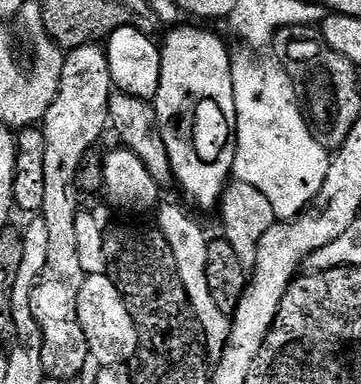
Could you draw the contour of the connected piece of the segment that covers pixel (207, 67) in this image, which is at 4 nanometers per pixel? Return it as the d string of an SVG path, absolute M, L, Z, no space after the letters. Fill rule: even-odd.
M177 25L168 35L160 46L160 83L158 92L154 99L156 115L158 116L158 125L162 132L162 140L166 144L166 152L170 156L170 168L175 185L180 185L180 190L197 206L200 210L215 211L220 204L220 197L224 194L224 187L228 185L233 177L232 169L236 159L236 105L234 104L234 80L232 79L233 55L228 55L228 46L216 34L211 34L208 30L199 30L196 26Z

